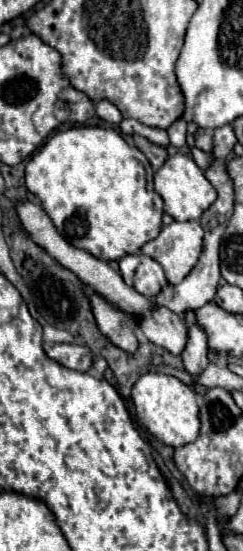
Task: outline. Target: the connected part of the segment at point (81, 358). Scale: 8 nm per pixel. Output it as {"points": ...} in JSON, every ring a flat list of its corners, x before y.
{"points":[[68,343,48,345,46,355,52,361,60,363,62,367,76,369,76,371,88,371,92,365,92,353,84,345,68,345]]}

